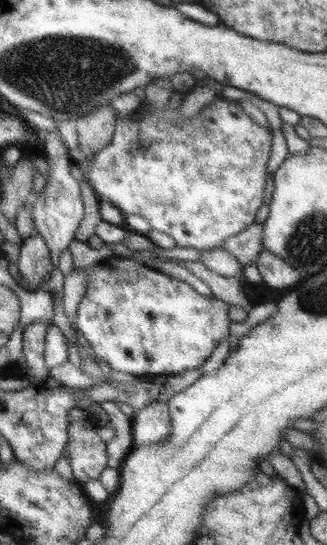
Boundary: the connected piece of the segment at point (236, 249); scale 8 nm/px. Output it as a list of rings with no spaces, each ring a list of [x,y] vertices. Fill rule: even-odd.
[[[252,223],[244,231],[234,237],[229,237],[224,245],[219,245],[221,250],[229,251],[243,266],[254,264],[263,247],[264,224]]]

